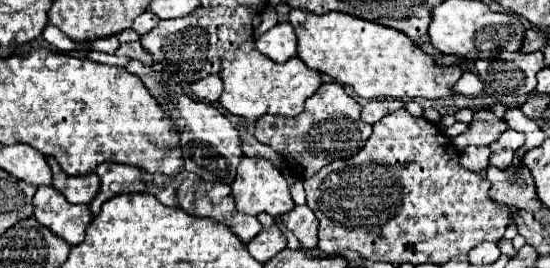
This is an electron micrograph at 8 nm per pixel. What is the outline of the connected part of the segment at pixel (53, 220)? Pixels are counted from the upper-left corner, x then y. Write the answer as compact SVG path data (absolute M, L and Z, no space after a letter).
M40 186L34 196L34 218L58 238L76 246L84 240L84 230L92 220L88 206L74 206L52 186Z

